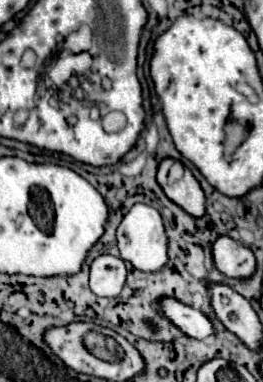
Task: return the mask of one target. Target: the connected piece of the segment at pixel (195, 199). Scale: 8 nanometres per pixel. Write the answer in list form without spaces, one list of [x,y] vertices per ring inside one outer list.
[[[163,159],[161,161],[159,171],[157,171],[157,183],[161,185],[161,189],[165,191],[165,195],[173,203],[181,205],[181,209],[185,213],[189,213],[191,217],[203,217],[205,215],[205,193],[203,193],[199,181],[191,175],[189,169],[185,169],[183,179],[179,179],[175,183],[169,183],[167,173],[171,169],[171,163],[173,163],[173,159]]]

